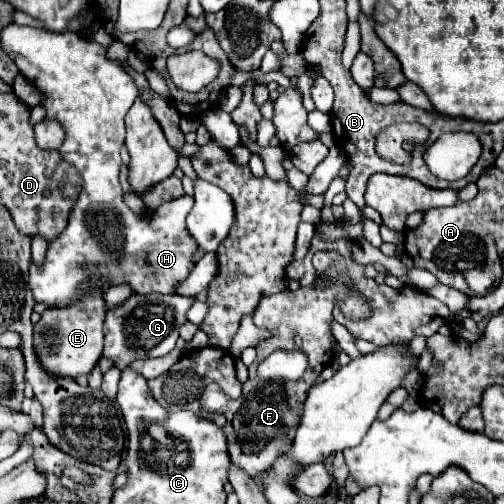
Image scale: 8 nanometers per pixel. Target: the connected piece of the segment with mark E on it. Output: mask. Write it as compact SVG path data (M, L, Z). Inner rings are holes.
M86 295L84 299L62 309L48 309L42 313L34 331L34 347L40 363L54 375L88 375L102 355L102 325L108 307L102 295Z

